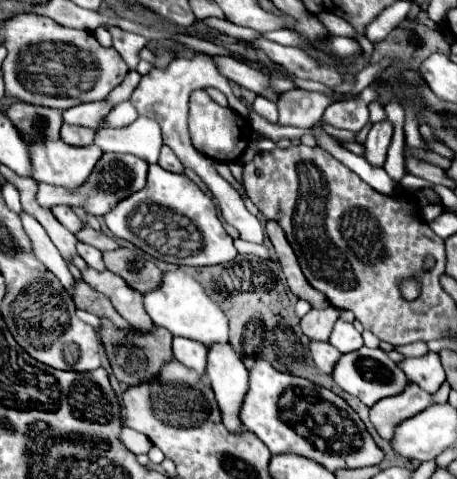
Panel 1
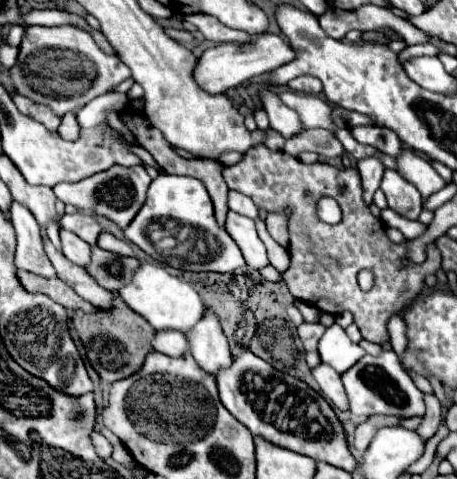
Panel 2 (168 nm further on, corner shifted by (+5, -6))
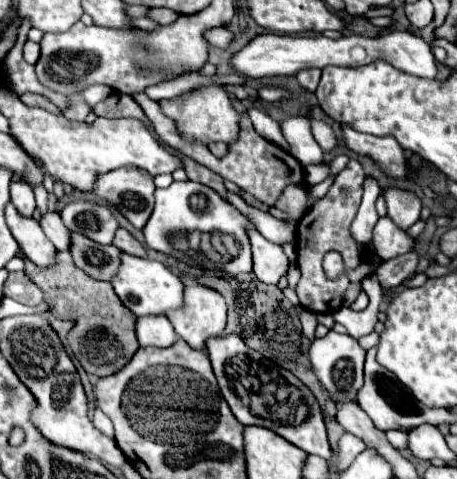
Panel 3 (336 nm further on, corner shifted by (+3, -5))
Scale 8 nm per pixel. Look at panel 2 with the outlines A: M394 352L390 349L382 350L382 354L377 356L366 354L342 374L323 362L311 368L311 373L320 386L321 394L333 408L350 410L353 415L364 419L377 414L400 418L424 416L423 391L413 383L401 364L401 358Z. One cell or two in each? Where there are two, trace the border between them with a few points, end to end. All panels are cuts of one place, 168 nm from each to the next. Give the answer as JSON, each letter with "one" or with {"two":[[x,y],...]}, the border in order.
{"A":{"two":[[341,374],[340,380],[349,409]]}}

